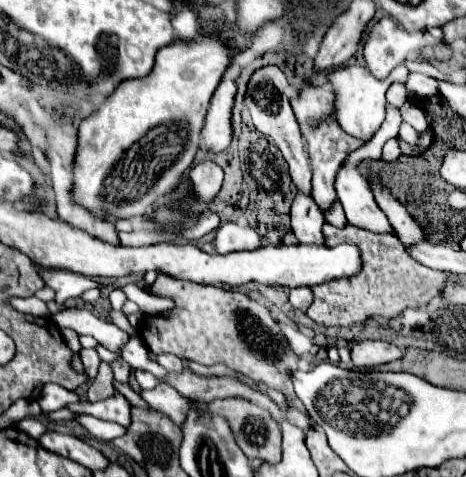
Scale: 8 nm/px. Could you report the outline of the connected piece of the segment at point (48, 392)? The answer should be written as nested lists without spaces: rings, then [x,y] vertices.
[[[46,383],[40,391],[40,399],[38,399],[42,411],[56,411],[62,409],[70,403],[78,403],[78,395],[74,391],[68,391],[56,383]]]

